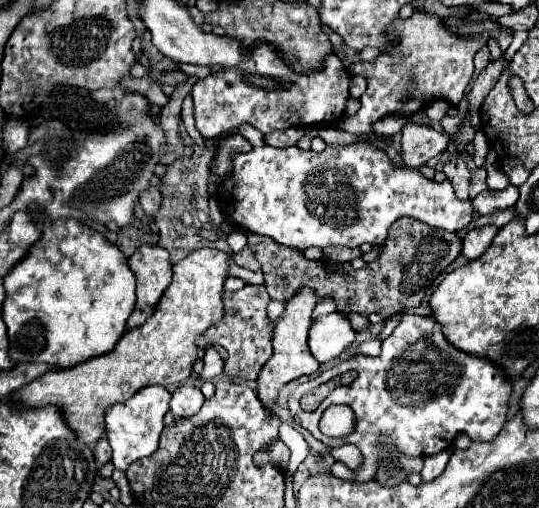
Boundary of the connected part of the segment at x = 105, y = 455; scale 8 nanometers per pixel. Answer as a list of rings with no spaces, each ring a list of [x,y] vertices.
[[[99,439],[99,441],[97,441],[97,445],[95,445],[95,449],[93,449],[93,455],[95,455],[95,463],[97,463],[99,467],[103,467],[105,463],[111,461],[111,447],[109,447],[107,439]]]

